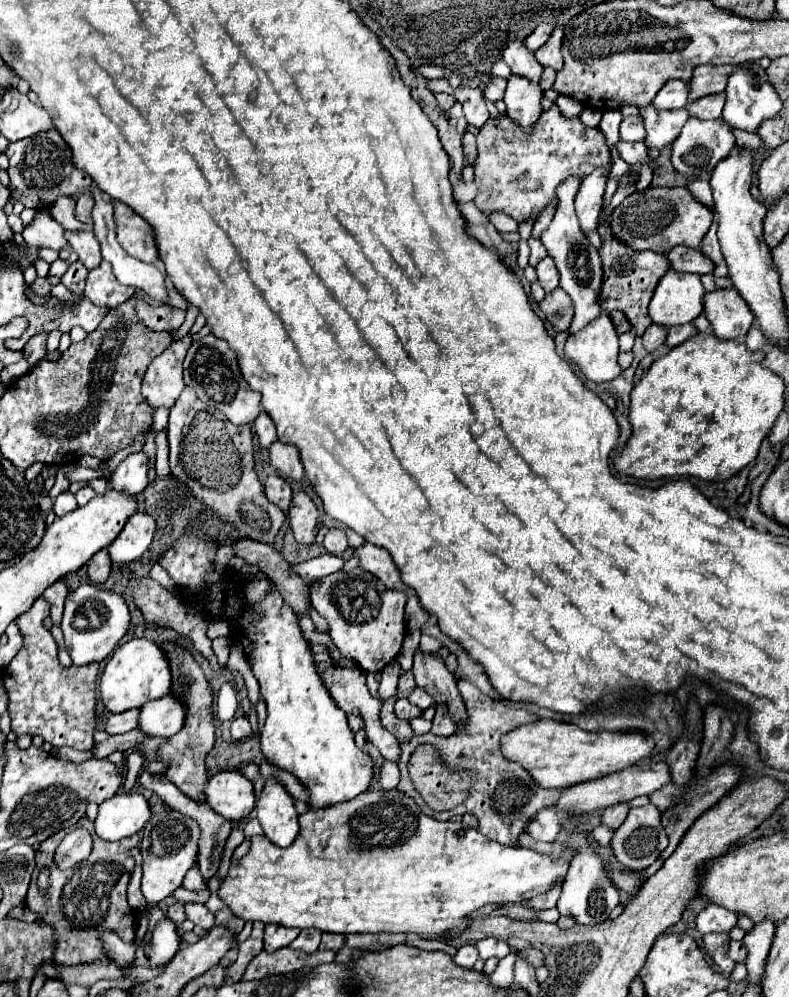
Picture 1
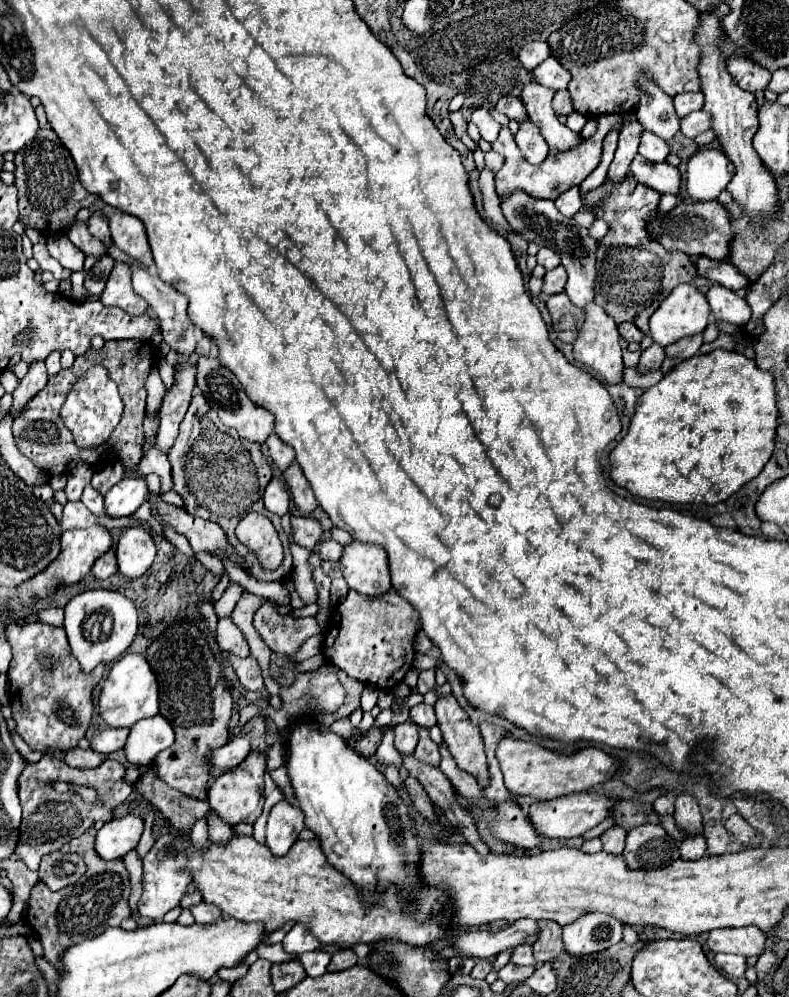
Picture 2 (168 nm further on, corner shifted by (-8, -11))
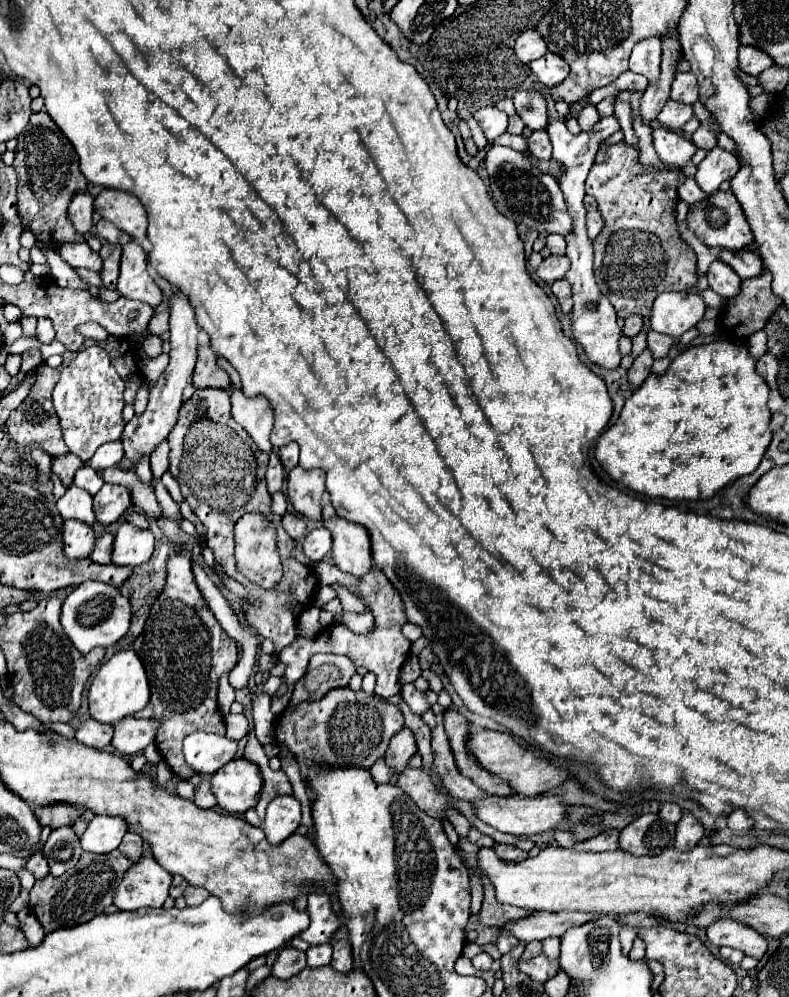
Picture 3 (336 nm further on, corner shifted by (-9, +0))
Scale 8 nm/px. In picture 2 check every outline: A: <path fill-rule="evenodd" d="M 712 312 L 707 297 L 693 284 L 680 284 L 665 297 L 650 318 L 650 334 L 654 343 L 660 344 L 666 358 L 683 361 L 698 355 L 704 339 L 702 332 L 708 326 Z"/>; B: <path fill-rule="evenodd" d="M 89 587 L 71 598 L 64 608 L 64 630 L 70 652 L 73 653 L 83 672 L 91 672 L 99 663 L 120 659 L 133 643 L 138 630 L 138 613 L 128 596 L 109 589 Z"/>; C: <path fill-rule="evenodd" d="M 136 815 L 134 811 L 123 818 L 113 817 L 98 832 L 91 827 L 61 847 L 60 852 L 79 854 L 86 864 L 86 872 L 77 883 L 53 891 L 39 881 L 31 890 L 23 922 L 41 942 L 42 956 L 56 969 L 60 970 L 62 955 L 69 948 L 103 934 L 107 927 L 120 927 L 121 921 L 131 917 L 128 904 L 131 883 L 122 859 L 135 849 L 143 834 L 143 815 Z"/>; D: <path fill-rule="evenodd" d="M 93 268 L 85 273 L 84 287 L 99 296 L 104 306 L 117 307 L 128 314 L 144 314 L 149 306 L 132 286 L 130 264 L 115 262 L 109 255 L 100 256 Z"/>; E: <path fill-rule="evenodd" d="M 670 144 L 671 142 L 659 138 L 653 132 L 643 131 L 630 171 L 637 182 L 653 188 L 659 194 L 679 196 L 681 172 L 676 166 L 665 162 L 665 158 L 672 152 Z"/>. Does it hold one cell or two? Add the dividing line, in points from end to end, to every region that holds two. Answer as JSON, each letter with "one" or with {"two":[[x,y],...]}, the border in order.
{"A":{"two":[[701,333],[682,337],[664,349]]},"B":"one","C":{"two":[[96,831],[93,842],[94,850],[103,859],[121,859]]},"D":{"two":[[115,262],[107,279],[100,296]]},"E":{"two":[[637,153],[653,162],[664,162]]}}

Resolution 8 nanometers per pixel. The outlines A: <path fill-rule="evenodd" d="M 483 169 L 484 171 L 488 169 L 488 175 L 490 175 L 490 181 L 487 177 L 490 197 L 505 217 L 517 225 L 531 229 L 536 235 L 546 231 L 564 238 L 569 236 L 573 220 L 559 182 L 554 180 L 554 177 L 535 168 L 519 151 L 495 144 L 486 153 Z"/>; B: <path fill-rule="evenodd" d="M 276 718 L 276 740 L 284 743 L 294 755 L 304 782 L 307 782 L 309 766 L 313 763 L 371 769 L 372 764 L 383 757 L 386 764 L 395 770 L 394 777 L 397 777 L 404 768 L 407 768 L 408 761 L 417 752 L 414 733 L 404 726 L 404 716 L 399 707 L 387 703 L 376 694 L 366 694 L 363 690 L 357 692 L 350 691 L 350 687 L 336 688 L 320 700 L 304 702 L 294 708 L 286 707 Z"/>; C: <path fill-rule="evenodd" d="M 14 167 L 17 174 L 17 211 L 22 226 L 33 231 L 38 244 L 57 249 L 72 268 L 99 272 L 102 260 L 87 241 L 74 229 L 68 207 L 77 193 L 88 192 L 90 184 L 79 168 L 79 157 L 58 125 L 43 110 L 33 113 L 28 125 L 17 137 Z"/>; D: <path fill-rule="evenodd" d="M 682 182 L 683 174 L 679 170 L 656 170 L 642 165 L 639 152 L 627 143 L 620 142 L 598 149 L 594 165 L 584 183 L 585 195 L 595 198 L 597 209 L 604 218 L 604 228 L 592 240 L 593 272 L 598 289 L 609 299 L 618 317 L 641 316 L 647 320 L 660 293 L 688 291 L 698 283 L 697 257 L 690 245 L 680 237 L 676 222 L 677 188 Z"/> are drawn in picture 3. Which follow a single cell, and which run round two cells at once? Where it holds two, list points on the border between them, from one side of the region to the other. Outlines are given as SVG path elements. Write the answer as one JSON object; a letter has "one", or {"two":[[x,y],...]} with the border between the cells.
{"A":"one","B":{"two":[[403,726],[389,739],[384,756]]},"C":{"two":[[84,240],[63,242],[56,248]]},"D":"one"}

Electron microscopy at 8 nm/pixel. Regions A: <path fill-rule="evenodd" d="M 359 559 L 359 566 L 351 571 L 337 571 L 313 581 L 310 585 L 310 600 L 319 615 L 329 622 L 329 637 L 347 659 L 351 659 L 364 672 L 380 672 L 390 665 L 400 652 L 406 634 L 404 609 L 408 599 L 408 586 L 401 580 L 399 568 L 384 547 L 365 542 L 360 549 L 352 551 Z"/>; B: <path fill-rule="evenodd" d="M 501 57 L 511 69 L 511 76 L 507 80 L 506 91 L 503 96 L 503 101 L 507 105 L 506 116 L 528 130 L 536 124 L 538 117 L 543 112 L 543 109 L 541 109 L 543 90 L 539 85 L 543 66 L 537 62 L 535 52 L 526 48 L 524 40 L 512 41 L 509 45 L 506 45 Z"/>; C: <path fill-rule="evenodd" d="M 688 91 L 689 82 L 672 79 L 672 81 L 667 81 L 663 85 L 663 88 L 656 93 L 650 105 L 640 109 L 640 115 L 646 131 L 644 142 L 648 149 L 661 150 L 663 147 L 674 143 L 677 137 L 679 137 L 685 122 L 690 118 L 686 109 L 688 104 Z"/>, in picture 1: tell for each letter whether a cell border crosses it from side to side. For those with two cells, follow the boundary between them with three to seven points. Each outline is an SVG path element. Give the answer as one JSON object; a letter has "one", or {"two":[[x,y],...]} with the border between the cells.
{"A":{"two":[[359,566],[376,576],[388,588],[407,592]]},"B":{"two":[[511,74],[526,76],[538,82]]},"C":{"two":[[650,104],[657,109],[685,107]]}}

